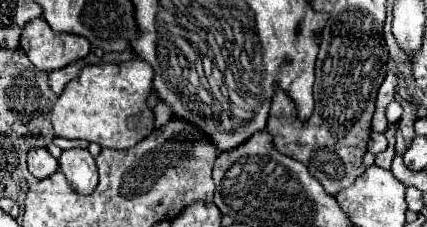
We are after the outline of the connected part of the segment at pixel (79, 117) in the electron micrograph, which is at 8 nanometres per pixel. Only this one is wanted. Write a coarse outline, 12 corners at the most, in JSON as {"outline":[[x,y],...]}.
{"outline":[[86,66],[56,136],[128,150],[154,132],[152,66]]}

